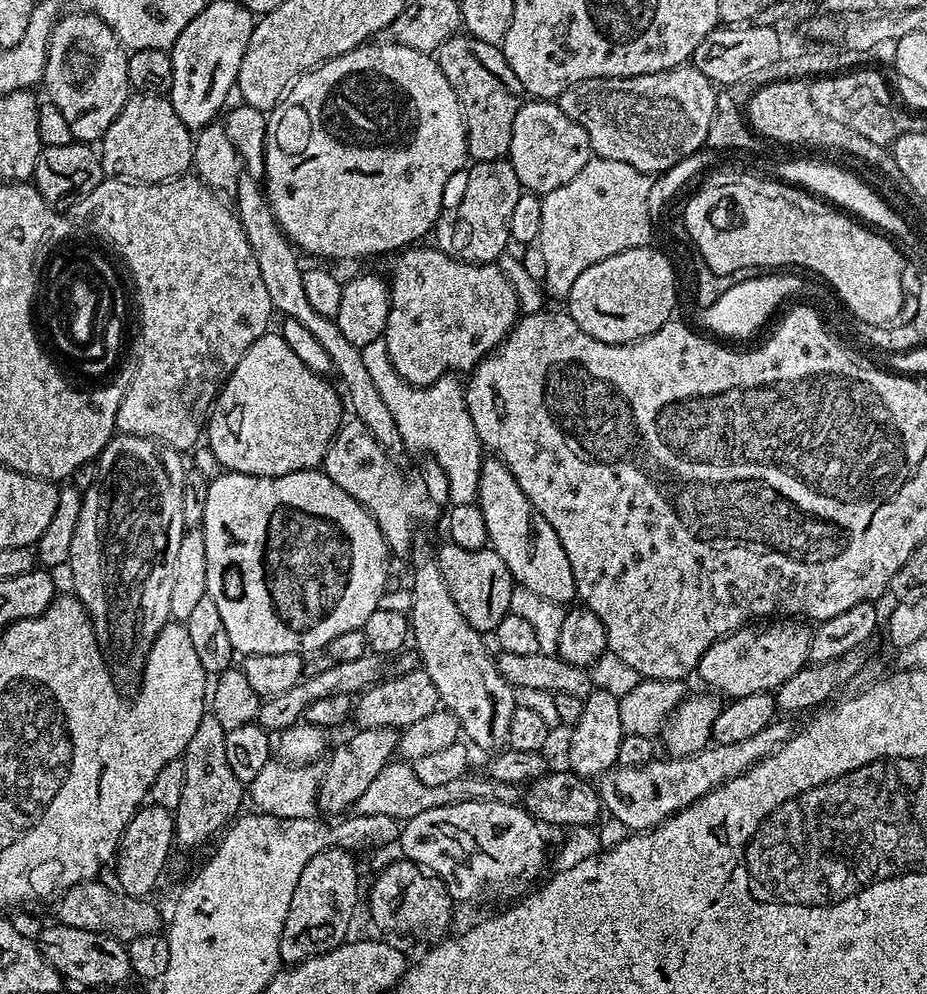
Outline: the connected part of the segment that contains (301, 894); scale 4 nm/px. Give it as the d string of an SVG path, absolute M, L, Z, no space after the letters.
M343 846L327 848L322 854L314 854L310 862L298 877L298 886L294 886L294 895L290 897L290 910L286 910L286 922L282 926L280 939L280 959L285 965L299 964L309 956L317 956L320 952L329 952L349 939L348 927L352 924L352 915L356 912L356 903L361 903L360 872L356 869L353 853Z

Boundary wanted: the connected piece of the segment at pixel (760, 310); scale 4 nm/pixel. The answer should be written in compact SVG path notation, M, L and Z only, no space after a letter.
M764 272L758 278L736 283L724 291L710 308L699 311L700 322L709 329L706 329L709 333L714 332L712 334L717 337L748 338L765 324L786 298L805 288L805 282L798 276L801 275L790 272Z

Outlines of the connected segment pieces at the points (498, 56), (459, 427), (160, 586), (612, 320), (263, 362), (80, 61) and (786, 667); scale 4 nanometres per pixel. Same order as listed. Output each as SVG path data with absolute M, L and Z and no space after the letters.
M457 34L442 42L438 63L464 115L468 156L476 162L505 159L510 150L510 134L514 134L514 117L526 102L526 93L514 70L510 70L510 62L506 62L503 51L490 42Z
M384 339L370 342L370 346L360 349L360 353L378 394L386 401L390 415L394 417L398 434L402 434L405 449L409 453L425 452L444 471L452 504L473 503L480 494L480 467L484 465L486 456L478 430L474 430L474 418L470 418L466 406L465 385L461 377L446 374L438 378L438 382L419 388L403 380L398 370L394 370L390 354L386 354Z
M123 434L113 435L112 441L101 450L98 459L97 477L89 489L83 491L82 514L78 514L78 530L74 530L74 542L70 542L70 558L68 559L67 571L72 571L71 591L79 597L84 609L92 620L92 629L96 634L96 640L104 651L104 659L108 661L108 668L112 671L117 685L124 684L139 685L140 677L144 674L146 658L150 654L150 646L154 646L154 638L163 630L164 625L169 623L172 611L170 610L170 594L174 590L174 566L178 563L178 546L182 546L182 538L186 531L183 522L183 480L186 467L182 461L181 453L175 452L161 444L159 440L151 440L145 436L125 436Z
M652 247L619 252L578 274L578 282L566 297L566 311L590 338L607 344L634 344L673 319L676 272L671 262Z
M269 330L248 347L246 354L242 354L242 362L238 362L217 394L206 425L206 446L214 450L214 458L218 458L221 469L229 472L281 476L319 469L330 442L346 416L341 393L333 384L321 373L310 370L310 366L294 355L294 350L286 346L279 334Z
M69 11L52 27L42 88L48 91L47 99L50 103L58 106L58 110L62 110L66 123L70 125L73 141L98 142L104 137L106 130L110 130L110 122L118 118L122 106L130 95L126 74L128 53L129 49L124 47L124 43L117 38L114 30L106 26L106 22L102 22L102 18L98 18L93 12Z
M772 618L767 622L756 622L751 626L739 628L736 632L723 636L706 654L702 654L698 665L698 676L709 684L713 693L719 694L724 698L735 698L737 696L749 696L759 692L772 692L780 688L786 678L798 674L809 663L808 651L812 633L807 623L801 622L796 618Z

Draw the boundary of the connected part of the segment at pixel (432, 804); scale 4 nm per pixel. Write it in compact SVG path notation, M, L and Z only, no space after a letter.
M389 762L380 771L378 778L370 782L366 794L362 794L362 798L358 798L354 806L355 815L386 814L403 822L418 814L426 814L426 810L434 810L438 806L454 806L467 800L501 800L503 804L516 804L518 800L518 788L515 784L503 784L483 775L480 777L468 774L454 782L442 782L442 786L426 786L426 782L422 782L418 774L414 774L411 763L396 763Z

